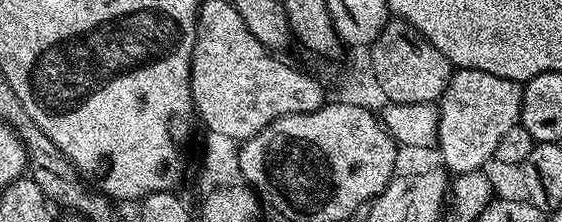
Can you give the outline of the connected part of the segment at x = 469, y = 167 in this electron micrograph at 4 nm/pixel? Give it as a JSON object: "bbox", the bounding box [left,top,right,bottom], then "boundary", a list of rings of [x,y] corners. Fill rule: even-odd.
{"bbox":[437,68,522,174],"boundary":[[[456,68],[452,72],[442,97],[437,102],[439,107],[439,144],[437,152],[442,164],[452,174],[483,169],[486,166],[486,161],[490,162],[494,158],[497,143],[501,143],[505,131],[509,131],[509,127],[519,124],[522,94],[522,84],[513,79],[501,79],[501,75],[489,75],[489,71]]]}

